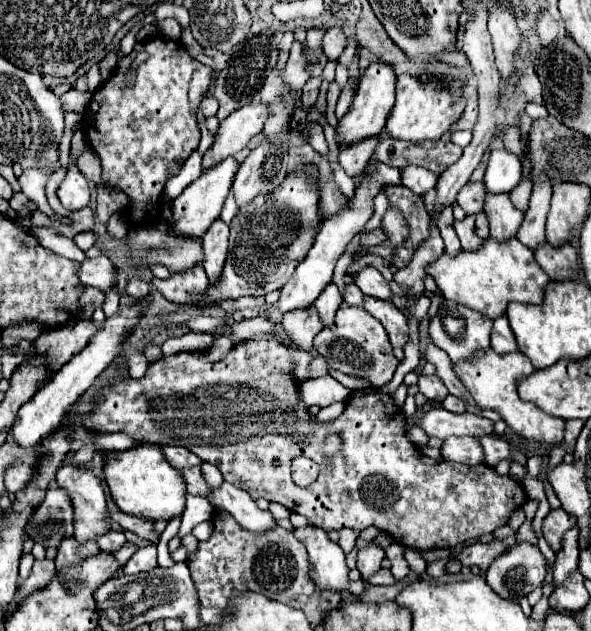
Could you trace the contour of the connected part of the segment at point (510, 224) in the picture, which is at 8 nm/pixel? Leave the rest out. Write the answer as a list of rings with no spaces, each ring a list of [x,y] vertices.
[[[487,193],[485,215],[489,219],[489,235],[499,243],[513,239],[523,223],[523,213],[511,205],[505,193]]]

